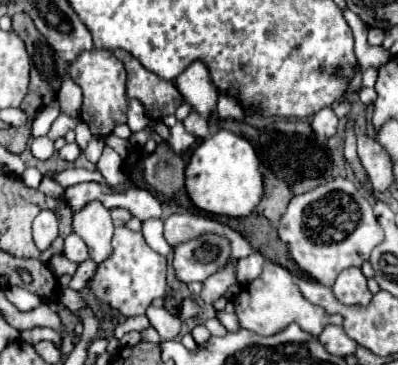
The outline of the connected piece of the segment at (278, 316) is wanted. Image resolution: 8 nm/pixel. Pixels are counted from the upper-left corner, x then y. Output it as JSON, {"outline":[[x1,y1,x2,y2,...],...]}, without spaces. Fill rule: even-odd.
{"outline":[[265,261,263,273,257,279,243,285,241,293,235,297,233,303,235,303,235,313,241,321,241,327,249,329,257,335,263,335,263,337,269,337,269,335,275,335,277,331,283,331,293,321,303,331,317,337,317,335,321,335,321,331,327,325,341,325,341,321,343,321,341,315,325,315,325,311,321,311,321,307,309,303,301,295,299,287,295,283,295,277,285,267,271,263,271,261]]}

